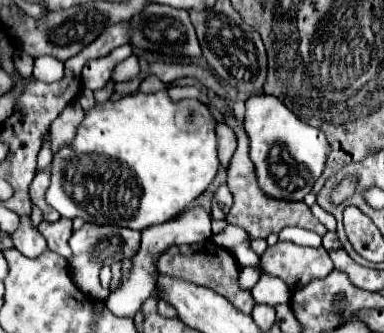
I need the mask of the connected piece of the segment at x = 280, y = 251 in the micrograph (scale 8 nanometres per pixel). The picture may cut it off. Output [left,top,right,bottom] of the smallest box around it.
[260,241,334,291]

